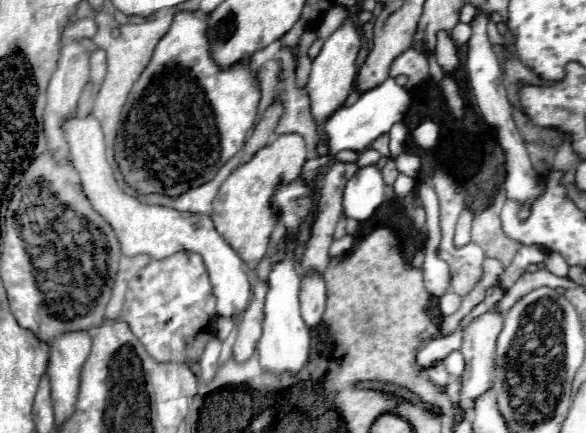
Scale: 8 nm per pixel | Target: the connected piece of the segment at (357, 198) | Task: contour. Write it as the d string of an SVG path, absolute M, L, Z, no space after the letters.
M373 166L359 168L349 184L345 186L343 194L343 212L347 218L353 220L367 220L379 204L385 200L385 182L381 170Z

